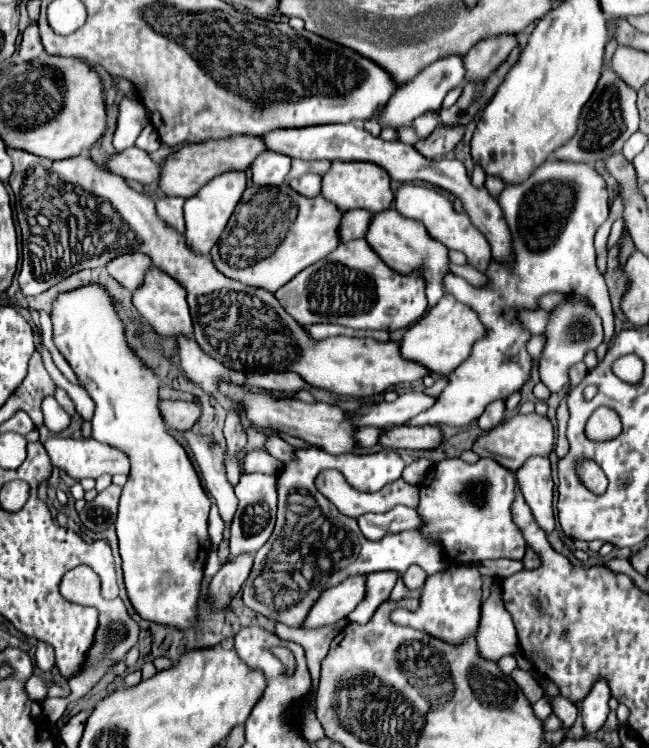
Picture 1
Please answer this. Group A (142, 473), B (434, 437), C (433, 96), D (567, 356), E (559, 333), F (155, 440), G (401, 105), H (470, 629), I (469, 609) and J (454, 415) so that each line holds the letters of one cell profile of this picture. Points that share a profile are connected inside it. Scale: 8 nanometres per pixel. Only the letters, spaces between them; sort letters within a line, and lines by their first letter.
A F
B
C G
D E
H I
J

